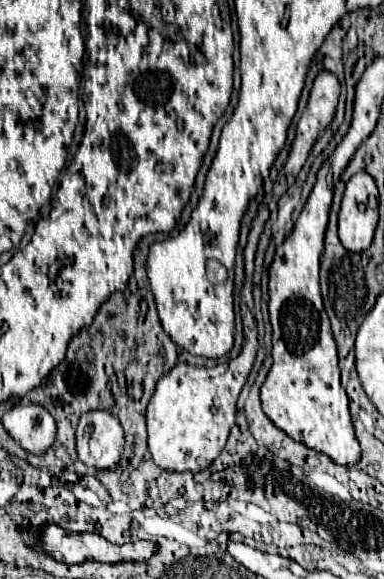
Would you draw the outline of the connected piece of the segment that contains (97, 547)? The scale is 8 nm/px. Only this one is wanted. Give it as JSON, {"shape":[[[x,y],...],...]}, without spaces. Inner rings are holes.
{"shape":[[[46,525],[44,533],[42,533],[42,545],[46,547],[46,551],[50,555],[54,555],[58,561],[64,563],[82,563],[86,559],[90,561],[102,561],[102,563],[118,563],[118,561],[144,561],[148,559],[148,555],[152,555],[152,551],[156,549],[154,543],[148,541],[138,541],[138,543],[128,543],[128,545],[112,545],[108,543],[104,537],[96,535],[96,533],[86,533],[86,535],[68,535],[64,529],[56,527],[56,525]]]}

